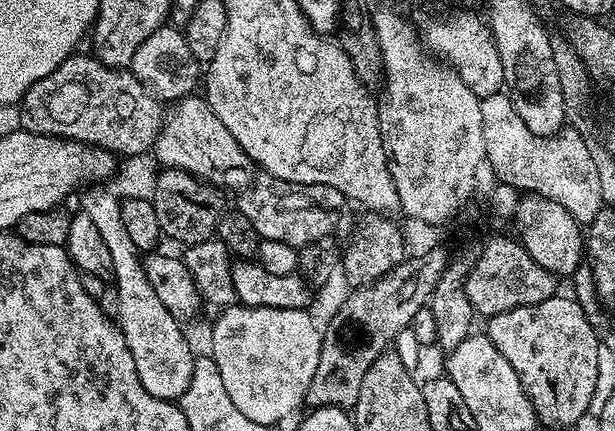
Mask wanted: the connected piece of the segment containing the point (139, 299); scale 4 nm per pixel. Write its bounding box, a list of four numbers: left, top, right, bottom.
[80,186,196,402]

